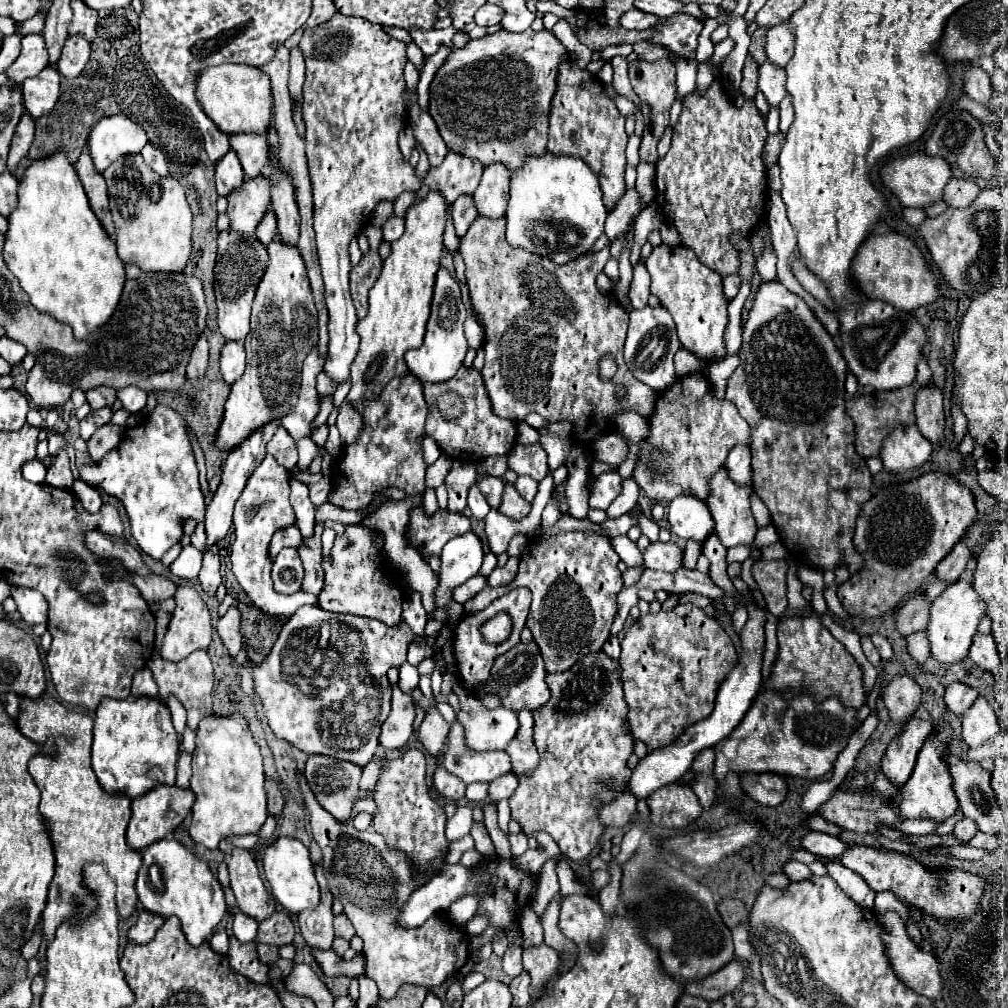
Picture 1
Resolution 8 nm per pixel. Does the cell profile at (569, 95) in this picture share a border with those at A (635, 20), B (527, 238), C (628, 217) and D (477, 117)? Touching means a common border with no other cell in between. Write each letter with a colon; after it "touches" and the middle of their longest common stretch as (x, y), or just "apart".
A: apart
B: touches (590, 168)
C: touches (618, 200)
D: touches (550, 103)

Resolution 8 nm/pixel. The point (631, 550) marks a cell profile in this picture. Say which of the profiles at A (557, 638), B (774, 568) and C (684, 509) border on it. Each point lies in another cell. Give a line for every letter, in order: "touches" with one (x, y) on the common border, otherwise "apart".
A: touches (613, 550)
B: apart
C: apart

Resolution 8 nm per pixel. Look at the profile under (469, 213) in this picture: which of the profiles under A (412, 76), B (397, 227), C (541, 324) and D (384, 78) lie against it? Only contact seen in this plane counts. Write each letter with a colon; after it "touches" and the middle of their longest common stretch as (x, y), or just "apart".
A: apart
B: apart
C: touches (468, 227)
D: touches (460, 196)

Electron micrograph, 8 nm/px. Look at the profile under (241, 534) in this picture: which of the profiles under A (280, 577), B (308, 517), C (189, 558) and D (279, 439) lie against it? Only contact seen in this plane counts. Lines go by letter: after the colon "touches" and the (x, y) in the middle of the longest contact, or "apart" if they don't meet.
A: touches (274, 587)
B: touches (290, 501)
C: apart
D: touches (278, 462)

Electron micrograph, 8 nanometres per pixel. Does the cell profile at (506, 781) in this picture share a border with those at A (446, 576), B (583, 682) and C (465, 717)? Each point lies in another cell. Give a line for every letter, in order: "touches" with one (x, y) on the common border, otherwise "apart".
A: apart
B: touches (515, 788)
C: apart

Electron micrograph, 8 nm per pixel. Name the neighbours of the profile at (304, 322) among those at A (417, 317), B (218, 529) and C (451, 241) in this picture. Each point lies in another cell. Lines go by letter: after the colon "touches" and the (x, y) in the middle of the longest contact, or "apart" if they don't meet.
A: apart
B: touches (252, 433)
C: apart

